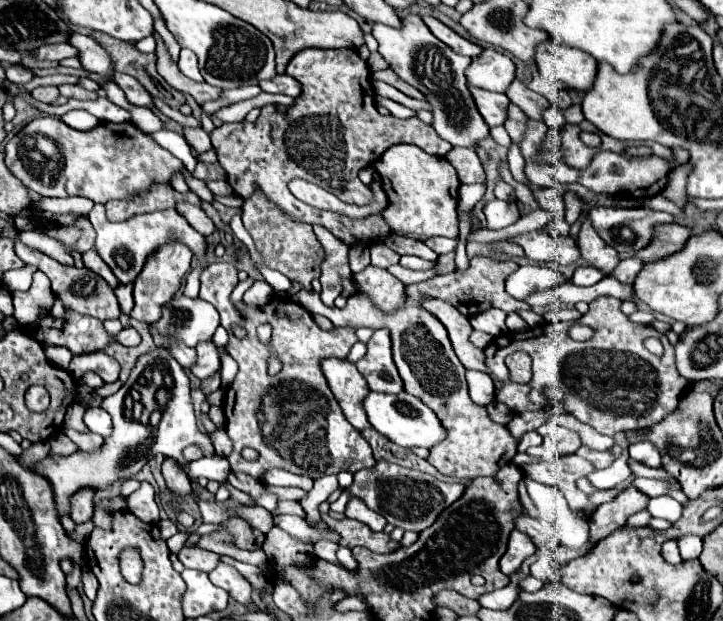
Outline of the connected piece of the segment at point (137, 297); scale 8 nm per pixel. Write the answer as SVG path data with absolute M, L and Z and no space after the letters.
M170 242L162 246L160 250L156 250L146 260L146 266L140 272L140 276L134 280L134 302L136 304L134 304L134 310L130 312L130 318L142 320L146 324L152 324L154 320L158 320L160 308L172 300L172 296L178 292L182 284L182 276L186 276L186 272L190 270L190 260L192 260L192 252L188 250L188 246L182 246L180 242Z

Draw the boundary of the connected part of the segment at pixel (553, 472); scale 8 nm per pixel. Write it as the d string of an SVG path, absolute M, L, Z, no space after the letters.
M576 454L564 455L556 462L538 462L538 464L524 464L522 466L536 482L548 484L558 488L570 510L578 512L584 508L590 508L590 500L584 492L576 488L576 480L582 476L592 474L596 468Z

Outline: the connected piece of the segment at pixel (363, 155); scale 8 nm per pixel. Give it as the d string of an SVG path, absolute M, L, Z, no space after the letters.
M354 48L302 50L290 60L286 74L298 78L304 88L302 96L296 98L296 104L290 106L286 114L278 114L274 106L264 106L254 124L234 122L212 130L212 146L218 154L220 166L228 174L228 184L242 198L250 198L257 188L262 190L262 194L272 198L272 202L282 208L286 216L294 218L296 222L324 226L348 246L368 248L372 238L384 242L392 232L382 214L346 220L334 212L324 212L300 202L290 192L288 182L302 178L336 194L342 202L364 206L370 202L370 198L374 198L374 192L362 184L358 172L360 168L366 168L378 160L386 148L408 142L420 146L428 154L444 157L452 148L450 142L440 138L430 124L424 124L416 116L402 120L396 116L378 114L368 64Z

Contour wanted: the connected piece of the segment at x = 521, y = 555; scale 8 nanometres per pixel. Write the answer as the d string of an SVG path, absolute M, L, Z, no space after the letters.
M512 530L510 534L510 542L508 542L508 550L500 560L500 570L510 576L512 572L516 572L520 568L520 564L530 558L536 552L534 542L530 542L526 538L526 534L522 534L520 530Z

